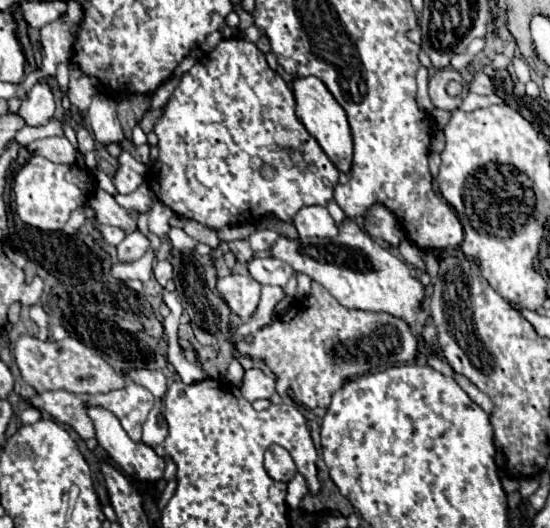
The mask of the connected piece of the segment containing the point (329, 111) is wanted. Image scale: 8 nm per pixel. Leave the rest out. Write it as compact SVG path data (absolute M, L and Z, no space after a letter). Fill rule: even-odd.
M315 76L295 78L293 80L293 94L295 94L295 102L297 102L297 106L295 106L297 118L303 122L307 132L319 142L319 146L329 156L329 160L333 160L337 170L349 172L351 162L353 162L353 140L351 140L351 128L349 128L345 110L337 104L337 100L325 88L325 84Z

